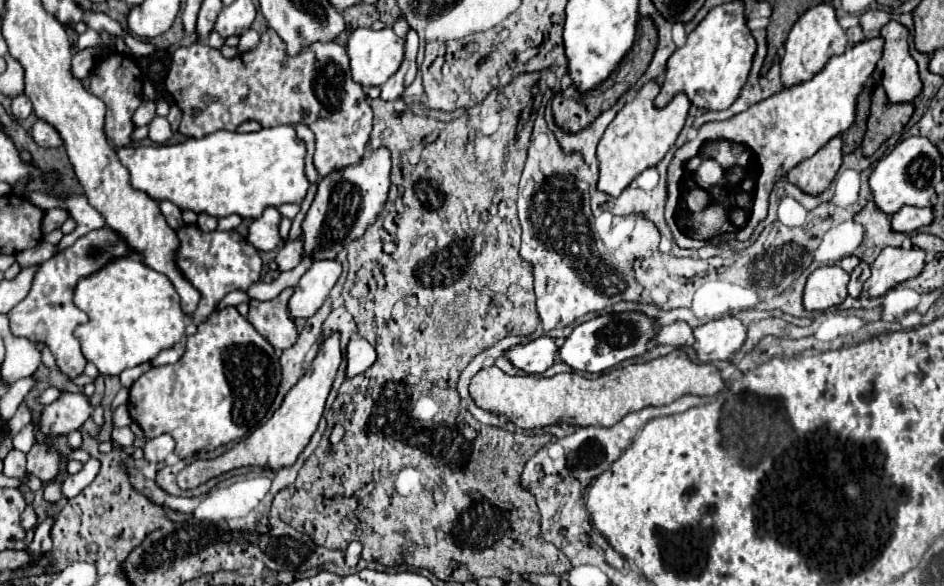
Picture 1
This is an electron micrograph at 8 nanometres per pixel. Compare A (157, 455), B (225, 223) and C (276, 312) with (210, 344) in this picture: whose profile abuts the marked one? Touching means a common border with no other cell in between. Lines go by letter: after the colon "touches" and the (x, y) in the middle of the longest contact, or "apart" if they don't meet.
A: touches (167, 434)
B: apart
C: touches (261, 335)

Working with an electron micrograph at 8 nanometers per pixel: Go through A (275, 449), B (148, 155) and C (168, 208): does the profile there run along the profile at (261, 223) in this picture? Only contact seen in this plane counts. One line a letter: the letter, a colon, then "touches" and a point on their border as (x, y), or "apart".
A: apart
B: touches (265, 208)
C: apart

